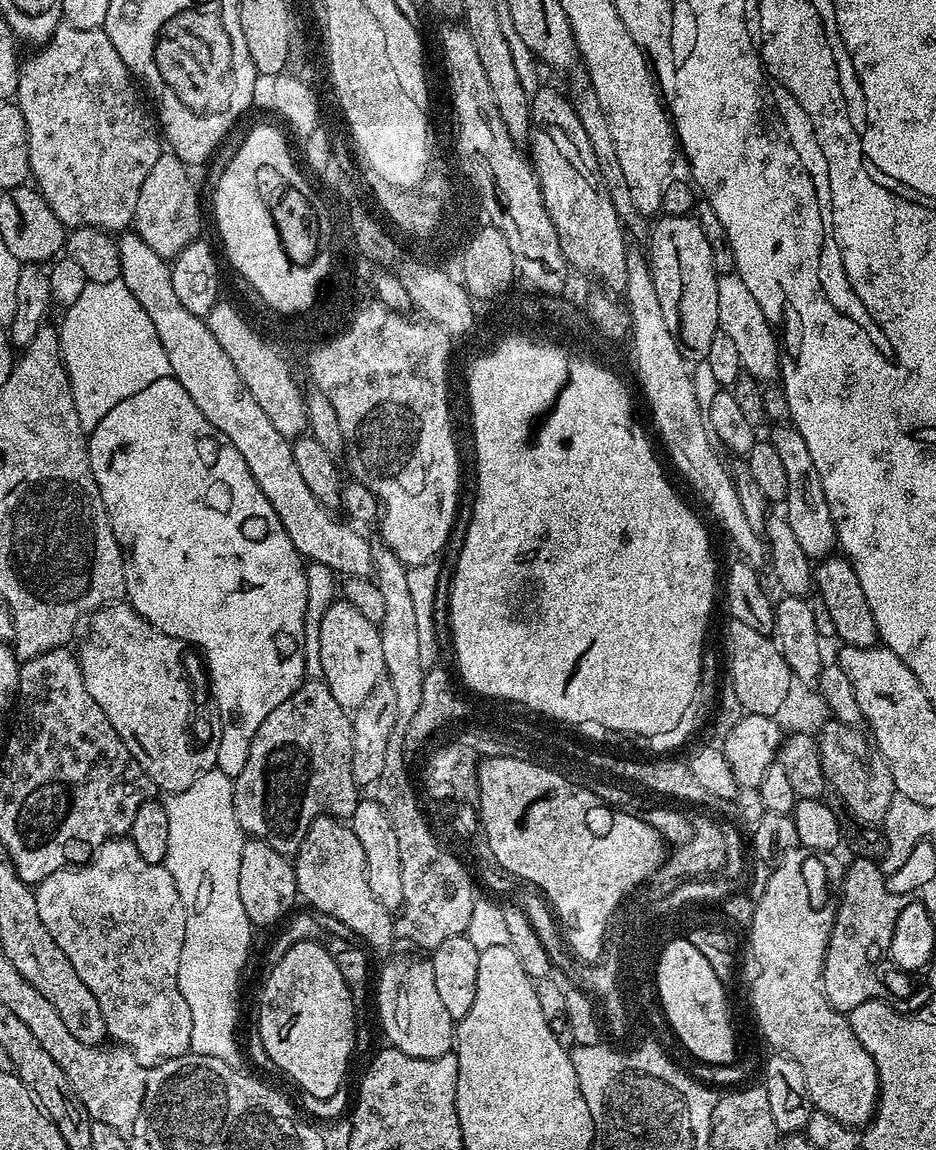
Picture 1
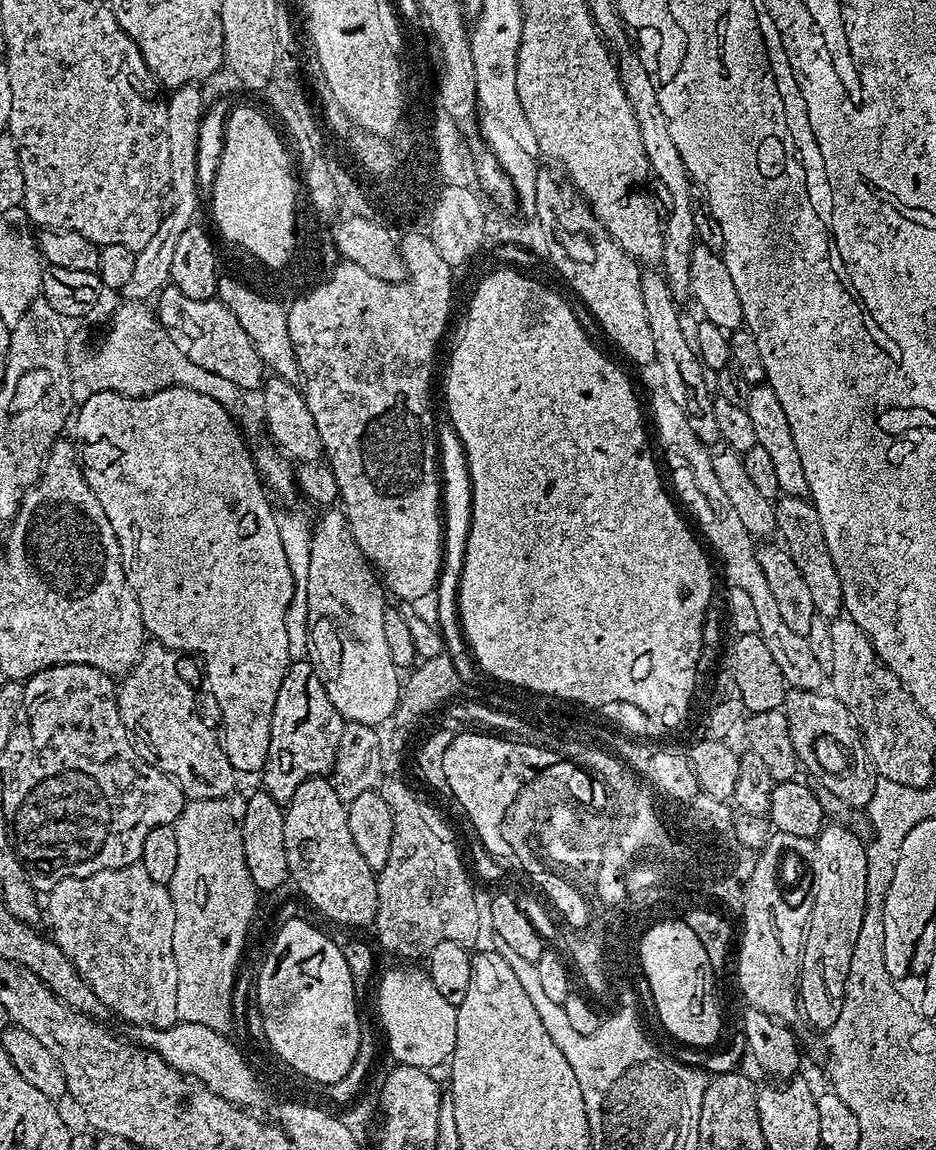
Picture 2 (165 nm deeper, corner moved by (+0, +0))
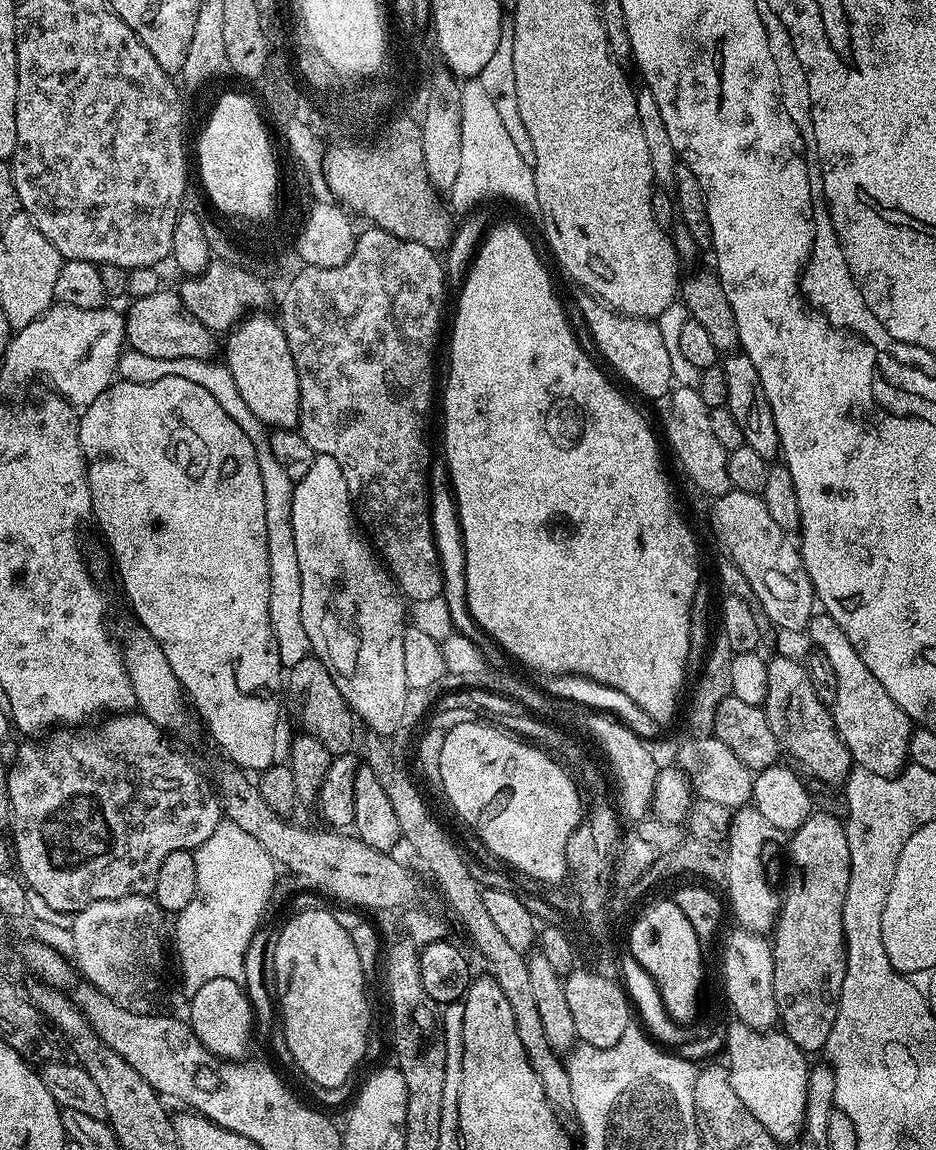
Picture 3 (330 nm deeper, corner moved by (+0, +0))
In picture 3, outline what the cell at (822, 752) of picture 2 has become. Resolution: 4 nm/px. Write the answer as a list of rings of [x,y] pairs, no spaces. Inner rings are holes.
[[[788,656],[771,657],[766,670],[766,698],[762,705],[770,730],[785,753],[788,752],[820,784],[840,786],[852,773],[854,761],[834,726],[829,705],[823,704],[810,686],[808,669]]]

